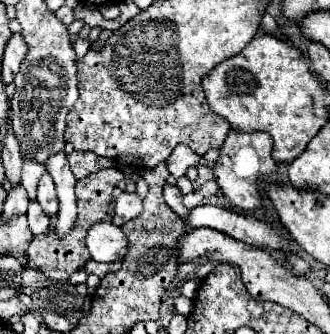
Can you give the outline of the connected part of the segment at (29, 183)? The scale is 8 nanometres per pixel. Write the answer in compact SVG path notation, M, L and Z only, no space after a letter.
M35 159L23 161L23 177L21 177L21 185L27 189L29 201L35 199L35 195L37 195L37 181L39 181L39 177L41 177L45 171L47 171L47 169L45 169L43 165L39 165Z

